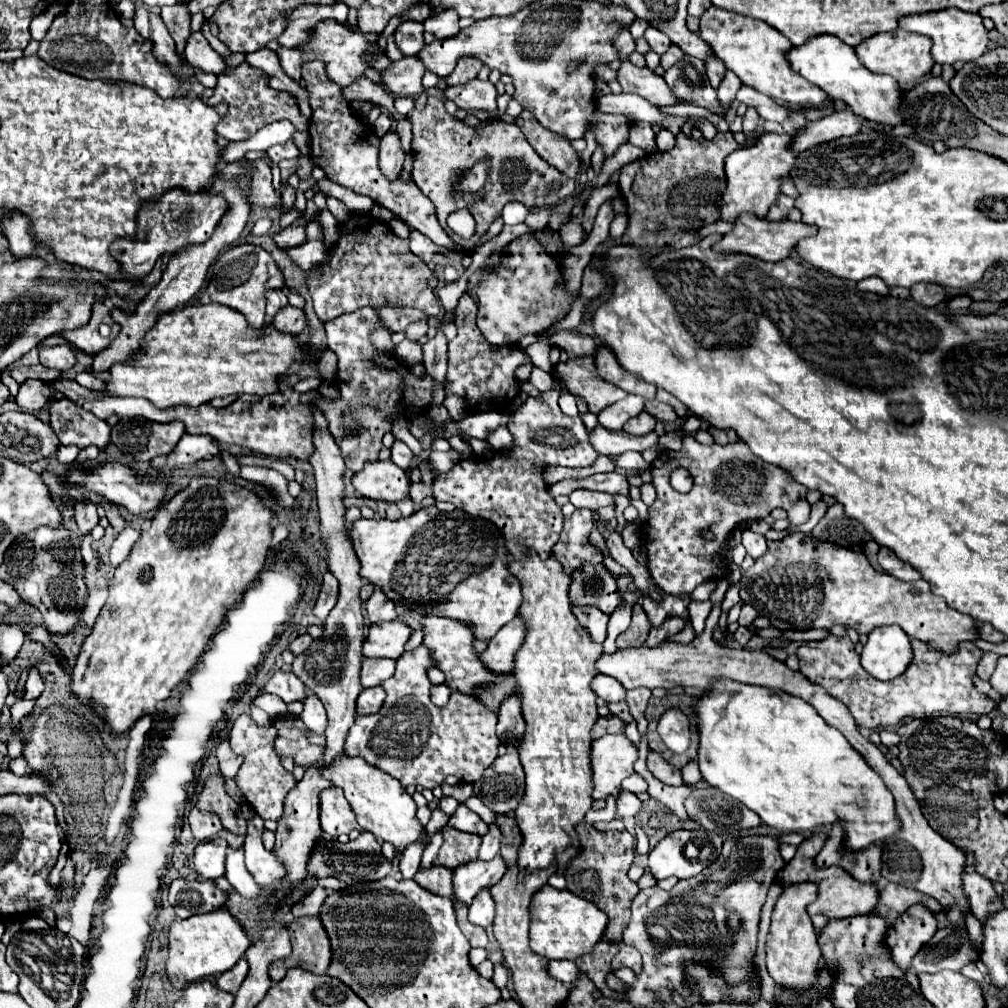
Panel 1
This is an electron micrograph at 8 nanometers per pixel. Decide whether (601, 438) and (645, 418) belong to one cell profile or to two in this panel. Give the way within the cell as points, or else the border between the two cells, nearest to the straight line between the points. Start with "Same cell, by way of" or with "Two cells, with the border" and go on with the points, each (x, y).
Two cells, with the border (623, 430), (626, 431), (626, 433), (629, 433), (633, 436), (644, 436), (655, 432)

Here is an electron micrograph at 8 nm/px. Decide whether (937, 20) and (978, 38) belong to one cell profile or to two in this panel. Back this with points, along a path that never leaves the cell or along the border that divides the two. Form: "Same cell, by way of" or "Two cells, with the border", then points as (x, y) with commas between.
Same cell, by way of (958, 28)

